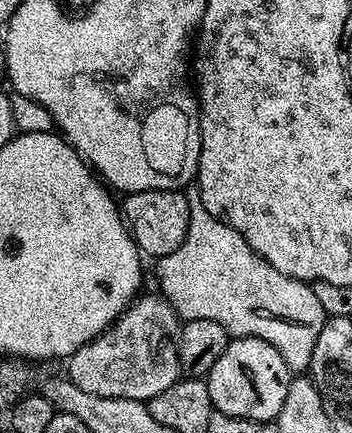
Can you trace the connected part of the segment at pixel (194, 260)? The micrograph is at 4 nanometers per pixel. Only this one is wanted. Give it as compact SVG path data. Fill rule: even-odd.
M193 190L189 197L189 225L187 238L183 238L183 246L166 256L156 257L157 284L160 295L177 311L182 321L195 318L211 318L211 322L219 322L228 330L230 337L240 338L254 336L279 350L283 362L287 362L290 373L301 374L308 369L311 354L315 352L315 342L319 338L319 330L327 322L327 311L321 305L319 297L313 293L314 285L304 280L297 280L287 274L279 274L275 266L266 262L230 224L220 220L203 206L200 192Z

